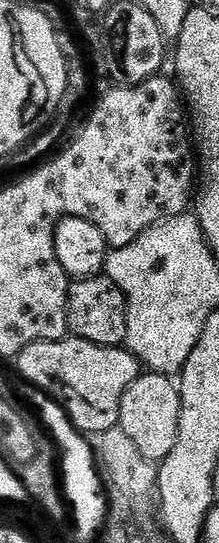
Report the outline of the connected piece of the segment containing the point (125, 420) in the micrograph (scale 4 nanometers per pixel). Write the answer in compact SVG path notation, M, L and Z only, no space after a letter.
M151 371L141 372L140 378L122 395L120 424L118 426L138 446L138 451L146 455L148 461L162 462L174 443L178 443L178 419L180 418L180 391L171 376Z

